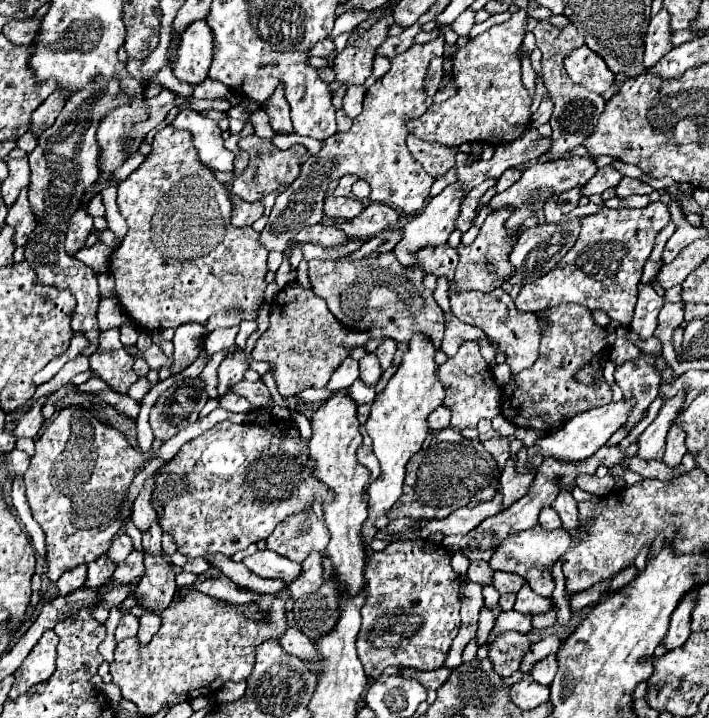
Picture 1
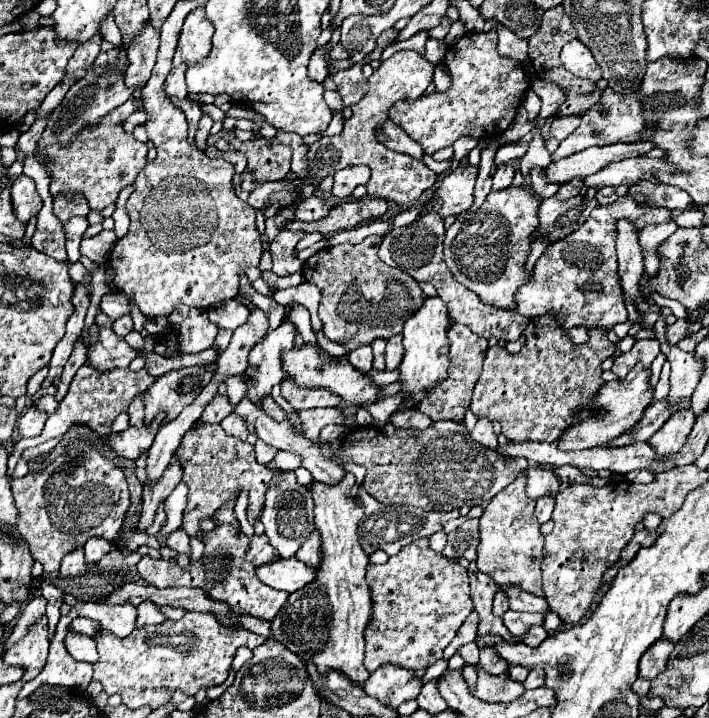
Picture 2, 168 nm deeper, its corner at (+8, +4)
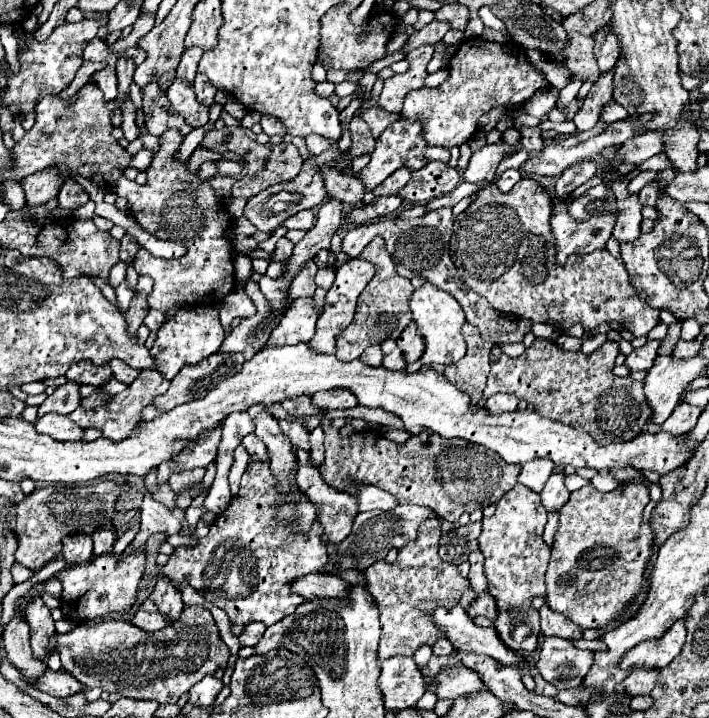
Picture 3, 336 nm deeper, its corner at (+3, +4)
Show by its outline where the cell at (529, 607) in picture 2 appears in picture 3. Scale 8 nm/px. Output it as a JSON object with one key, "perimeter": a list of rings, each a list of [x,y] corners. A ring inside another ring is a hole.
{"perimeter":[[[543,604],[539,608],[539,616],[541,616],[541,632],[545,636],[581,638],[581,628],[575,626],[573,622],[569,622],[569,618],[565,618],[563,614],[557,614],[557,612],[549,610],[547,604]]]}

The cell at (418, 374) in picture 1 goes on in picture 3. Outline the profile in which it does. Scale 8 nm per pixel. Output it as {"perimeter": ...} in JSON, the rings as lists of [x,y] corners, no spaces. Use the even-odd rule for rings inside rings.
{"perimeter":[[[425,282],[419,290],[413,292],[409,306],[413,312],[413,320],[417,324],[417,332],[421,334],[421,338],[425,342],[425,352],[421,356],[421,364],[423,366],[429,366],[429,364],[449,366],[449,364],[459,362],[465,356],[465,340],[461,336],[461,326],[465,322],[465,314],[463,314],[463,308],[459,306],[459,302],[451,294]]]}

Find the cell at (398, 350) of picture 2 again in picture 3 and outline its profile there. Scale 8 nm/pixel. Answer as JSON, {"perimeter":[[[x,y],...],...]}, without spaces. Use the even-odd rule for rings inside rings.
{"perimeter":[[[411,322],[409,328],[405,328],[405,330],[401,332],[401,336],[397,338],[397,346],[399,346],[399,350],[403,352],[407,364],[417,362],[417,360],[421,358],[425,346],[423,346],[421,336],[417,334],[417,326],[415,326],[415,322]]]}

